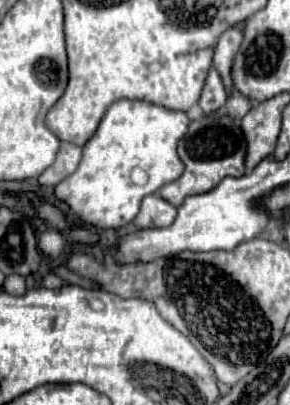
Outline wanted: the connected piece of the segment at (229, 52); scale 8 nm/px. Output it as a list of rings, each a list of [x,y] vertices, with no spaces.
[[[233,26],[231,30],[227,30],[217,46],[215,46],[215,56],[213,56],[213,66],[215,70],[219,72],[223,84],[225,84],[225,90],[227,90],[227,96],[231,96],[233,92],[233,82],[231,82],[231,66],[233,66],[233,58],[241,46],[241,40],[243,40],[243,32],[239,26]]]

